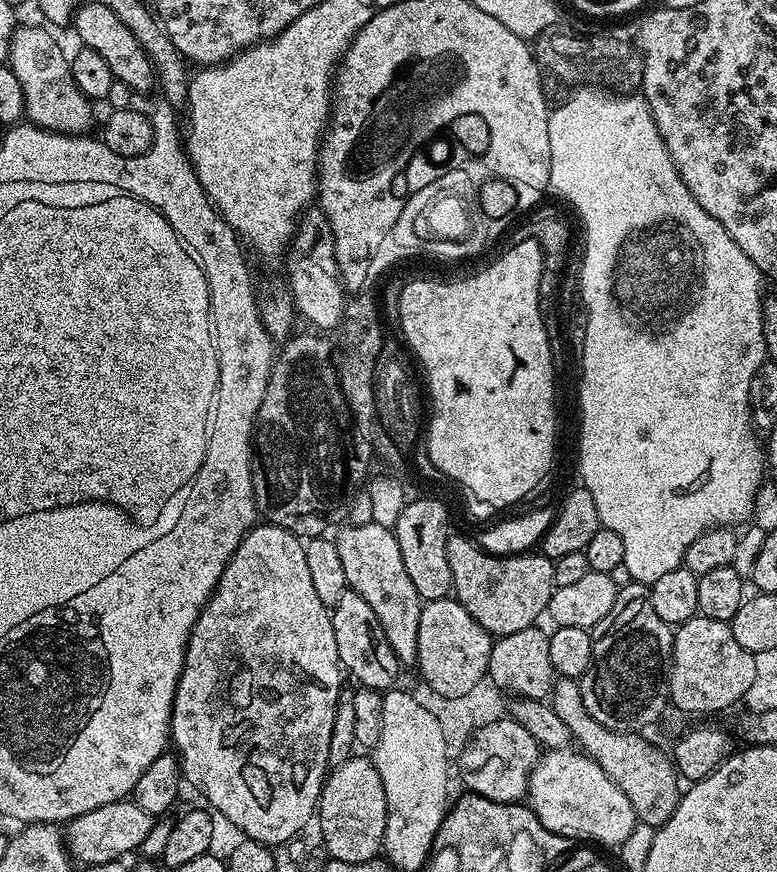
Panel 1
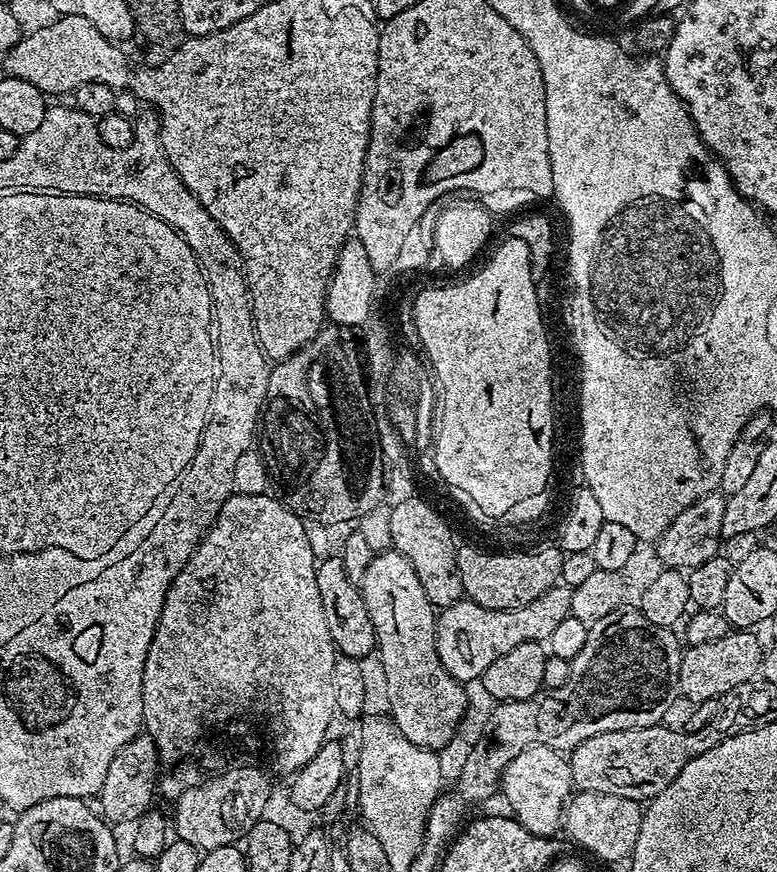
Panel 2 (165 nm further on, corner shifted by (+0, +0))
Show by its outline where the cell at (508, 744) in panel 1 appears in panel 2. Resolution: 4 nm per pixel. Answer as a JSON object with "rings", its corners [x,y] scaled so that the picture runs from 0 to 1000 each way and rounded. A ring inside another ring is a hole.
{"rings":[[[681,853],[678,858],[667,864],[664,874],[659,876],[650,891],[650,904],[653,904],[654,915],[663,923],[664,930],[669,935],[669,940],[674,940],[672,947],[677,947],[680,954],[686,954],[694,959],[714,960],[716,953],[719,955],[723,950],[723,932],[739,908],[736,898],[736,883],[730,870],[726,872],[717,859],[701,853]]]}

